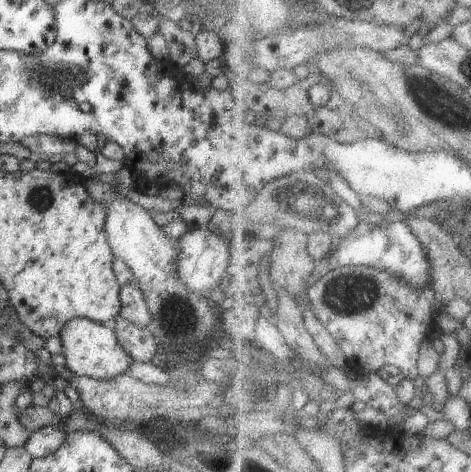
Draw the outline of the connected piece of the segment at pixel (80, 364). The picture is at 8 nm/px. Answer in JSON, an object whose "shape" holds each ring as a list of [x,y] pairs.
{"shape":[[[76,318],[64,326],[59,336],[62,339],[62,355],[66,358],[65,371],[70,374],[110,381],[128,373],[131,365],[135,362],[117,340],[113,330],[110,330],[110,325]]]}

